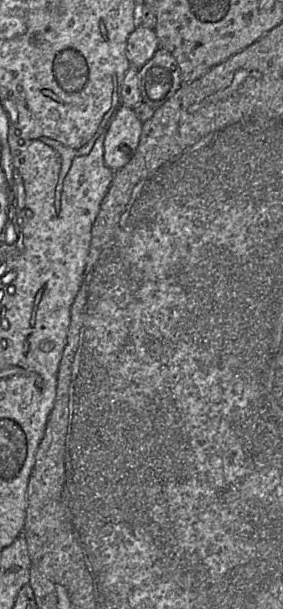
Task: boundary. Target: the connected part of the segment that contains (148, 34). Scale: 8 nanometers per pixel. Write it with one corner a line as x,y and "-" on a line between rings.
138,24
127,39
127,58
130,67
140,69
149,61
159,48
158,37
154,29

